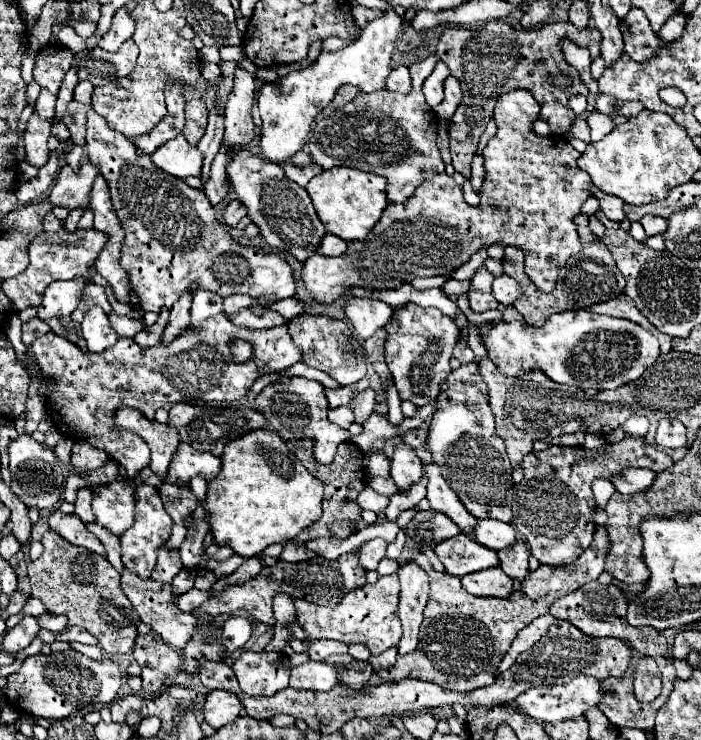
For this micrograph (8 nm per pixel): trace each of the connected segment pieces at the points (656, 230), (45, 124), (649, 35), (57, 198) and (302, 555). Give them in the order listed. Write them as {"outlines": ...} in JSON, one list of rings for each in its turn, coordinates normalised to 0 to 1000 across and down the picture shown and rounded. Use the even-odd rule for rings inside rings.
{"outlines":[[[[934,291],[914,293],[914,296],[912,296],[912,301],[917,304],[917,309],[920,309],[923,320],[943,318],[943,315],[949,315],[949,309],[951,309],[951,296],[946,296],[946,293],[934,293]]],[[[53,153],[41,158],[36,177],[36,204],[39,220],[47,226],[61,226],[70,218],[67,188],[73,185],[73,164],[58,161]]],[[[903,9],[894,18],[894,23],[886,26],[883,36],[889,45],[889,55],[892,55],[892,72],[903,82],[912,82],[912,85],[923,82],[940,66],[940,55],[937,55],[932,39],[926,36],[926,28],[914,12]]],[[[121,218],[116,223],[113,234],[104,234],[104,228],[98,223],[90,223],[84,228],[81,247],[70,264],[73,274],[96,280],[96,282],[121,280],[127,272],[127,258],[130,258],[133,242],[138,236],[141,236],[141,228],[136,223],[130,223],[127,218]]],[[[409,731],[409,734],[404,736],[404,745],[401,745],[398,755],[412,758],[412,761],[424,761],[424,758],[447,755],[449,750],[452,750],[452,747],[444,745],[444,742],[438,742],[435,736],[427,736],[427,734],[421,734],[421,731]]]]}

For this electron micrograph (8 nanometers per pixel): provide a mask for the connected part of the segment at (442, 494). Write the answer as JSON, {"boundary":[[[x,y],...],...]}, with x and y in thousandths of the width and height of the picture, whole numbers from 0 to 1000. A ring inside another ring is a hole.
{"boundary":[[[603,626],[603,636],[609,642],[609,674],[615,680],[615,688],[632,691],[638,699],[643,699],[658,718],[672,726],[672,715],[678,712],[678,699],[660,688],[655,672],[641,661],[641,655],[629,645],[629,634],[621,626]]]}

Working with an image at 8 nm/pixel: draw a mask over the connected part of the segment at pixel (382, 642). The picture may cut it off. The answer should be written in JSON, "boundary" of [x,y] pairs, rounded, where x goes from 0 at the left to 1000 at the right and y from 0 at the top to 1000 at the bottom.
{"boundary":[[[566,777],[541,780],[541,785],[532,791],[521,788],[515,796],[504,796],[478,820],[452,820],[432,809],[421,809],[424,839],[438,855],[441,866],[478,864],[495,872],[518,869],[526,874],[529,885],[544,885],[546,880],[569,869],[572,845],[569,845],[569,831],[566,831],[566,815],[569,815],[569,780]]]}

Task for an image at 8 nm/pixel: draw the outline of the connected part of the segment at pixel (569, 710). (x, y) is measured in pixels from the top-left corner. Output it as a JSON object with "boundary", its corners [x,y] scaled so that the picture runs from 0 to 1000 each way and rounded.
{"boundary":[[[826,912],[815,923],[809,923],[809,926],[760,928],[760,931],[743,936],[738,942],[735,953],[738,953],[738,958],[743,964],[752,964],[755,969],[760,969],[760,972],[766,972],[772,977],[775,974],[780,974],[780,977],[797,977],[797,974],[820,972],[820,969],[832,966],[832,961],[854,953],[854,918],[837,915],[837,912]]]}

